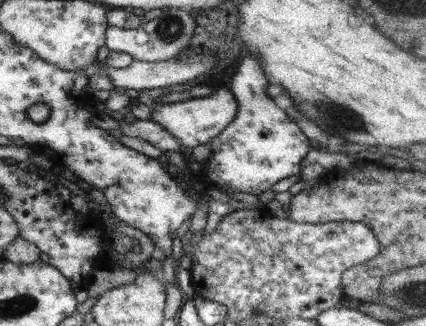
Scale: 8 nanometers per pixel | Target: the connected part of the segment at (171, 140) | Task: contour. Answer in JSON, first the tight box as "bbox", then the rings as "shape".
{"bbox":[118,119,179,152],"shape":[[[123,119],[119,122],[118,128],[121,129],[124,135],[137,136],[137,138],[141,138],[141,140],[145,140],[145,142],[156,146],[161,152],[166,150],[179,151],[177,137],[151,119],[137,119],[135,122],[129,124]]]}

